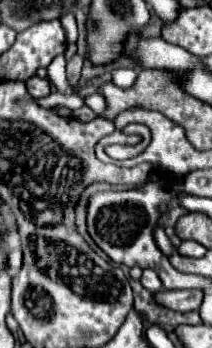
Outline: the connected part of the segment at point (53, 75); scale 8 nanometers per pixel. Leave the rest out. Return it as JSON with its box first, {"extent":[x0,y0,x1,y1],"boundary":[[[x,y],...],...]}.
{"extent":[46,54,74,94],"boundary":[[[60,54],[46,70],[48,70],[48,80],[56,86],[56,90],[60,92],[60,94],[72,94],[74,90],[72,90],[72,86],[68,84],[68,80],[66,80],[66,58],[64,58],[64,54]]]}

